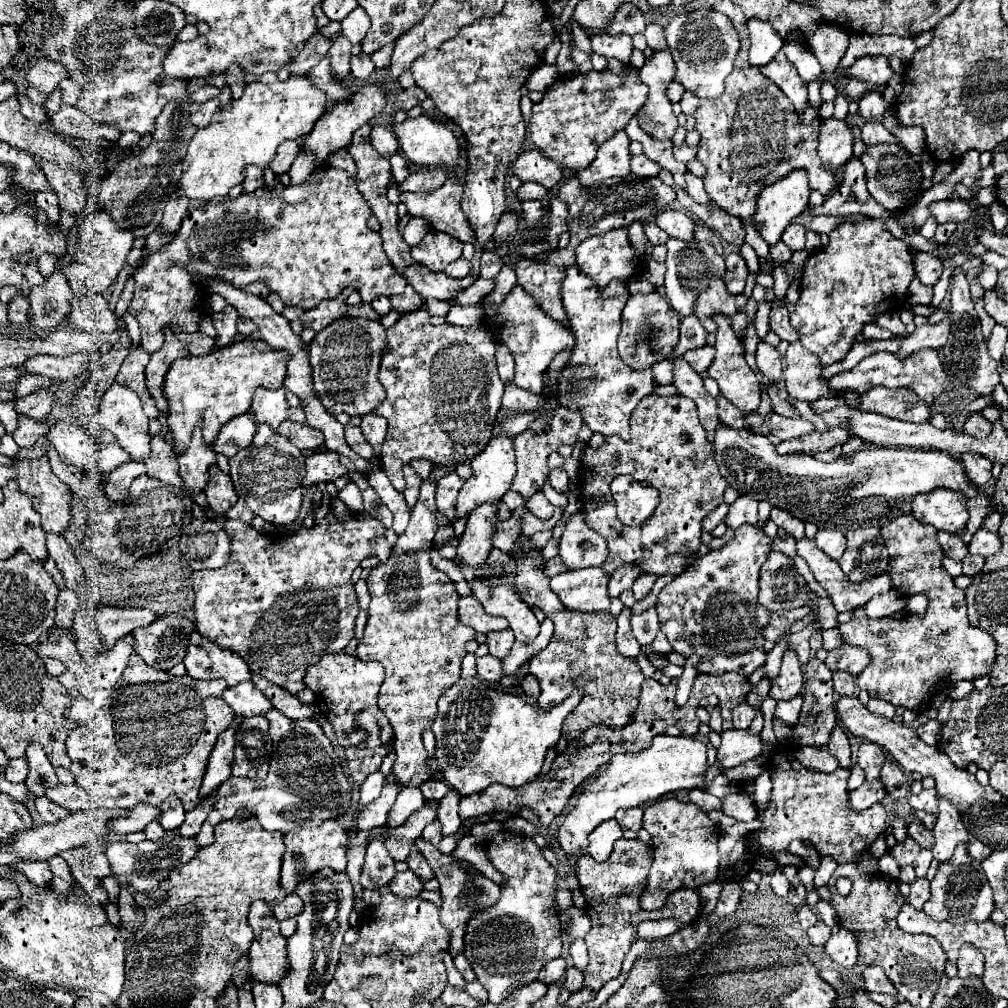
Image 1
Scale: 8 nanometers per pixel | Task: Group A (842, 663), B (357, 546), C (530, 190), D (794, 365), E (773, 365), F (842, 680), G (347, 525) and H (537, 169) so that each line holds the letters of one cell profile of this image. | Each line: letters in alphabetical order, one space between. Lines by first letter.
A
B G
C
D
E
F
H

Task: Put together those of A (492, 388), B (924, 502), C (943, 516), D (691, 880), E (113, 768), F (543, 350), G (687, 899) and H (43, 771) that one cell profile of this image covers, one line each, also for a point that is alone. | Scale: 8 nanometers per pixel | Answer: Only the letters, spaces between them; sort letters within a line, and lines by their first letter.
A
B C
D
E
F
G
H

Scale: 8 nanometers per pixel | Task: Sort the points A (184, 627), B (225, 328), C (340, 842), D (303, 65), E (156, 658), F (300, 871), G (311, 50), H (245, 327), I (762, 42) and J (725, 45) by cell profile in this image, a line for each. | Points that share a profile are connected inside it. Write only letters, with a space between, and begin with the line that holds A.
A E
B
C F
D G
H
I
J

